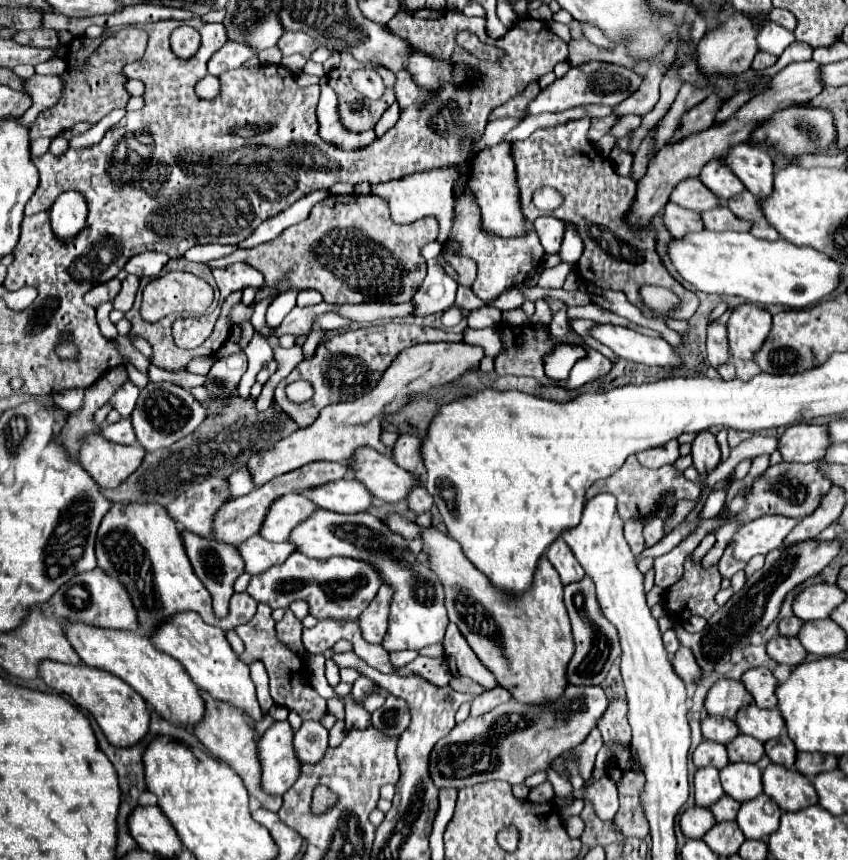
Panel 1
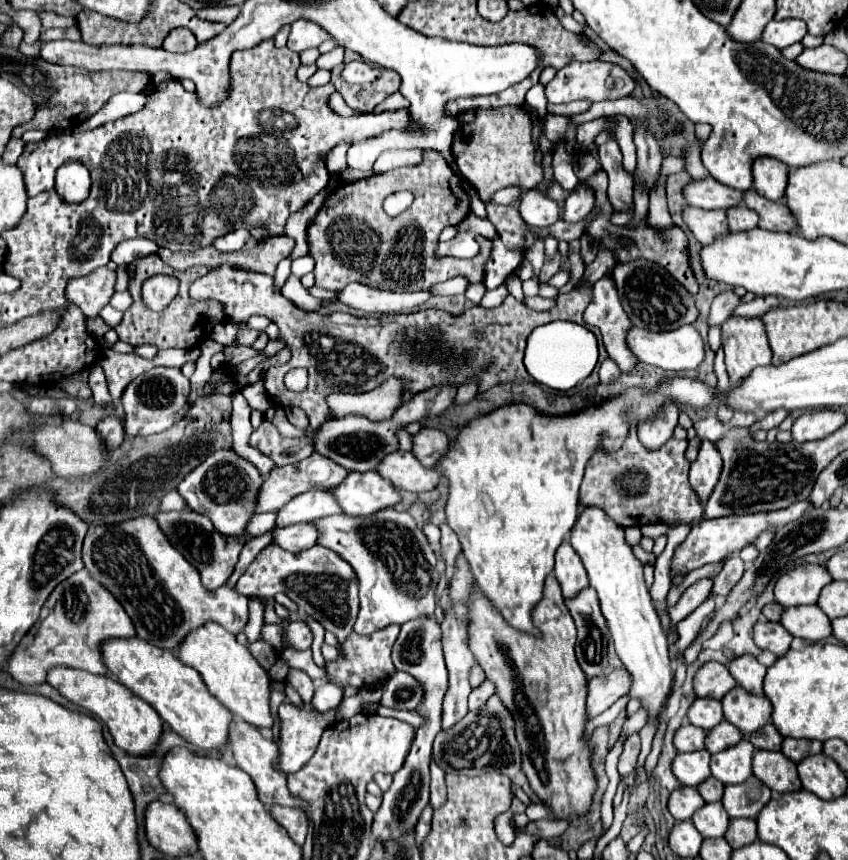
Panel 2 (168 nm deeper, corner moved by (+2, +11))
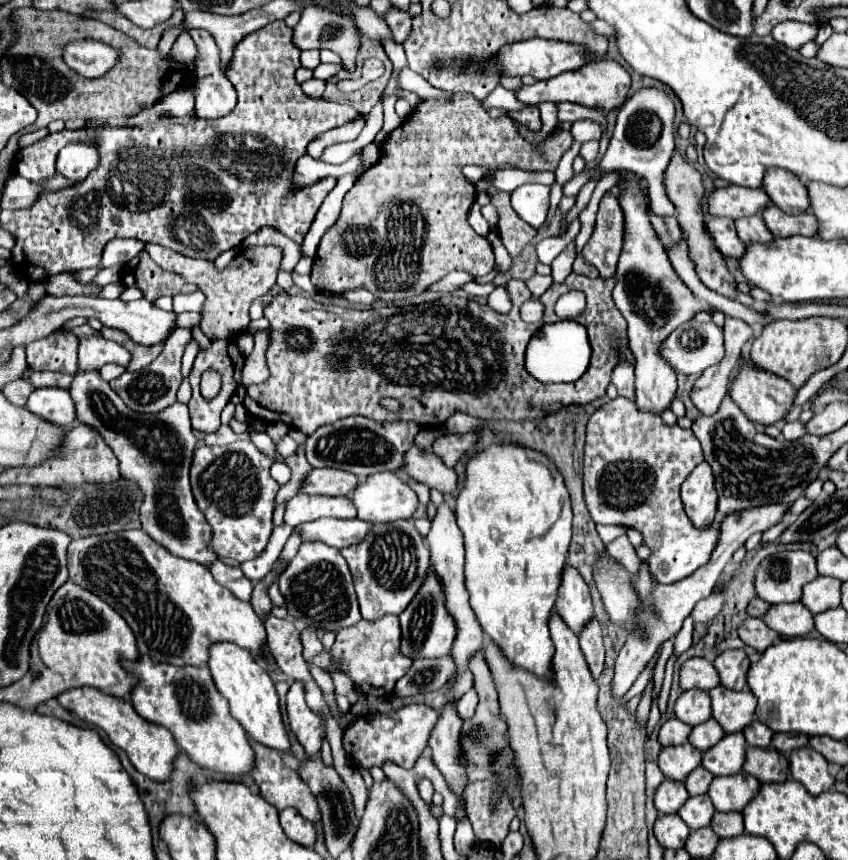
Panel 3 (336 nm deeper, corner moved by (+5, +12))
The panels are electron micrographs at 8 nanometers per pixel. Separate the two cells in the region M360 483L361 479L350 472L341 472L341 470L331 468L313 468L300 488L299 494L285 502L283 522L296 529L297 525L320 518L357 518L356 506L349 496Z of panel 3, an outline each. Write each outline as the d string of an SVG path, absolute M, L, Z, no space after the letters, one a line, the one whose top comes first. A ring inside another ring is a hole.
M313 468L300 488L299 494L351 496L360 483L361 479L350 472L341 472L341 470L331 468Z
M296 494L285 502L286 510L283 522L293 529L320 518L357 518L357 509L349 496L324 496Z

